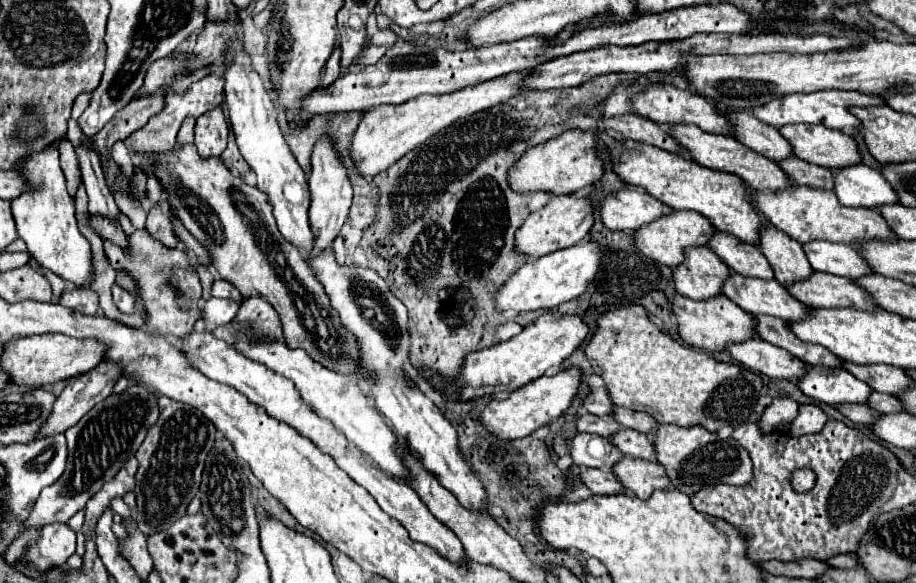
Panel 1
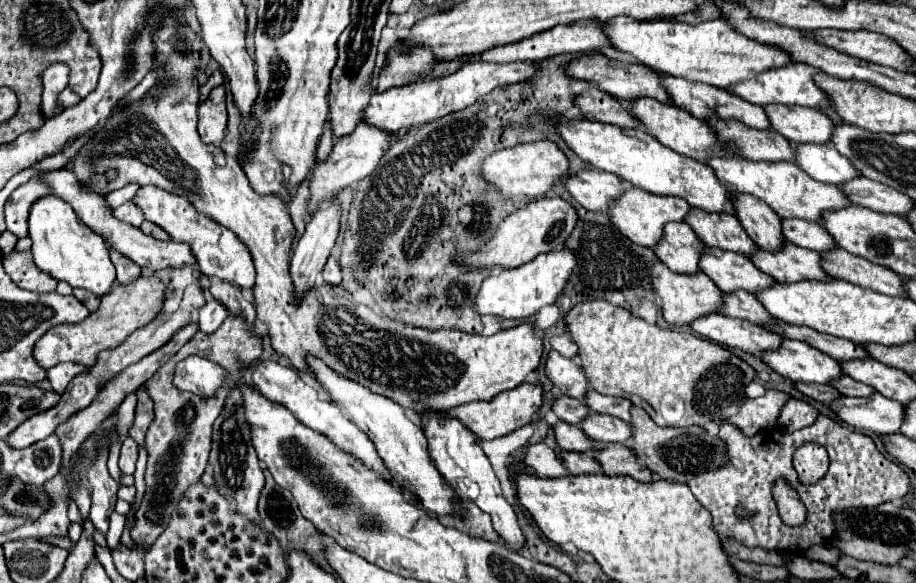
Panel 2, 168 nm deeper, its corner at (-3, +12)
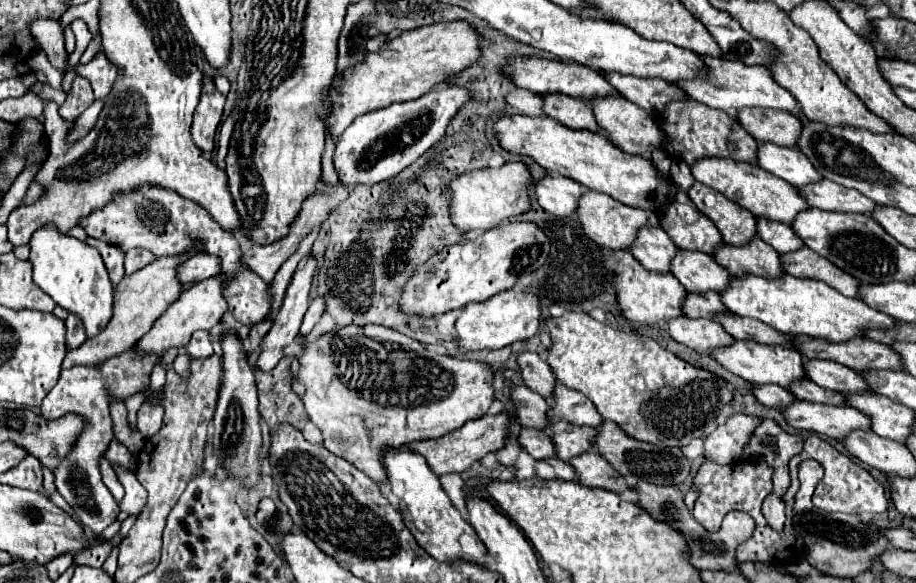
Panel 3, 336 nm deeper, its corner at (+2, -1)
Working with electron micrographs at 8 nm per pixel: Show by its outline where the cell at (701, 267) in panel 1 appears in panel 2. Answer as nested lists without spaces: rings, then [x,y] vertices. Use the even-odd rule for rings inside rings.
[[[671,222],[665,226],[663,240],[657,244],[655,254],[667,264],[673,272],[679,274],[697,274],[705,242],[689,228],[685,222]]]

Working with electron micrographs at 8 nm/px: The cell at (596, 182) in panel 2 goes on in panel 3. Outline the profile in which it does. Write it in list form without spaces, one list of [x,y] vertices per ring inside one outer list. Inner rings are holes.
[[[550,175],[542,177],[534,185],[536,201],[538,205],[556,215],[556,217],[570,217],[576,213],[576,199],[580,199],[584,187],[578,185],[572,179],[564,179],[562,175]]]

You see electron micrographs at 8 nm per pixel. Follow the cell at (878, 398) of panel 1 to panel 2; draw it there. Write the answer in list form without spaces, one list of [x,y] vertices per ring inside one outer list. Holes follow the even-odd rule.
[[[849,376],[841,378],[841,382],[835,382],[833,386],[835,386],[837,390],[841,390],[841,394],[845,394],[845,396],[857,396],[857,398],[867,398],[869,394],[875,394],[875,388],[871,388],[871,386],[863,384],[863,382],[857,382],[857,380],[849,378]]]

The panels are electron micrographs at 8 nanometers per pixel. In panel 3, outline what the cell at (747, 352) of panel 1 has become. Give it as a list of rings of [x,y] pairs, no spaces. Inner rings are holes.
[[[676,317],[666,323],[666,331],[672,339],[678,343],[698,351],[708,353],[712,347],[720,347],[720,343],[732,341],[732,337],[720,327],[716,321],[710,319],[688,319],[688,317]]]

